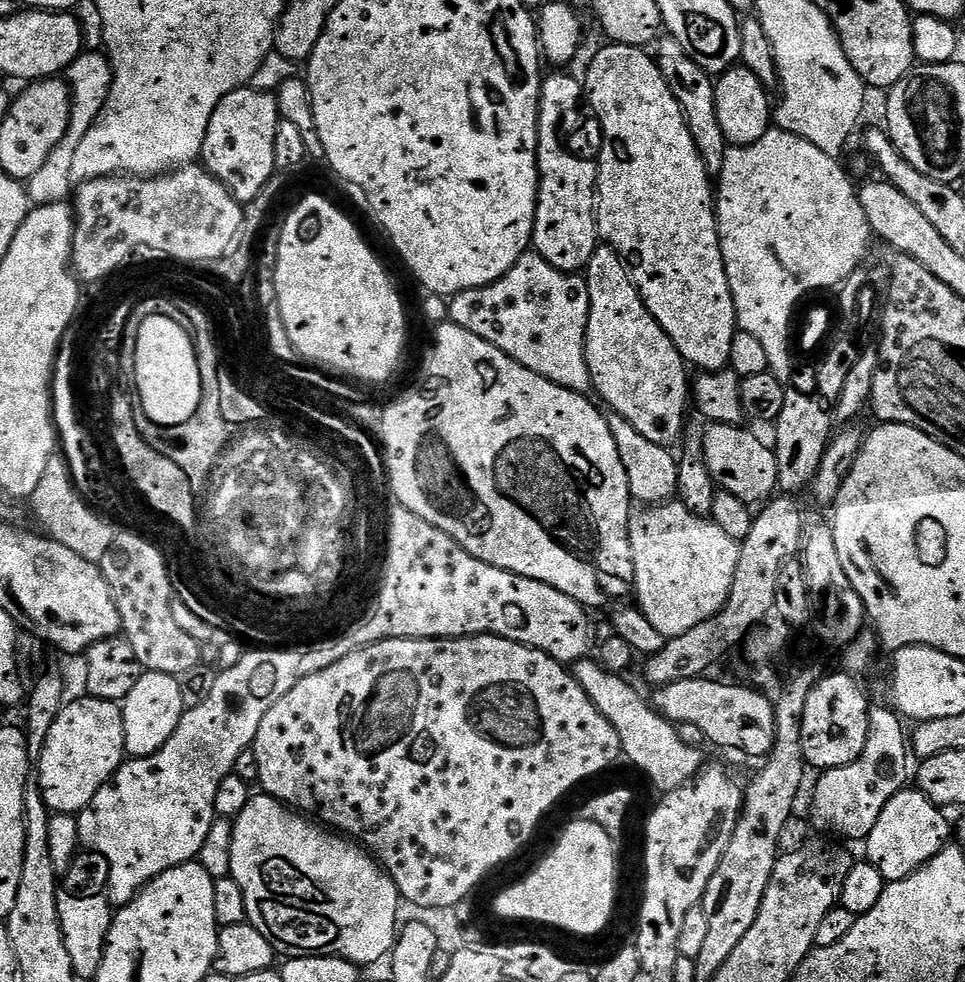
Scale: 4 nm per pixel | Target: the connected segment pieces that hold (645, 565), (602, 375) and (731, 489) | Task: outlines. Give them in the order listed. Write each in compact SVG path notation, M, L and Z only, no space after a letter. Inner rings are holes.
M665 502L640 511L633 515L628 524L636 575L635 603L659 634L667 638L681 636L686 634L686 630L694 630L694 626L706 622L722 610L732 589L734 570L738 570L740 544L730 538L730 534L726 534L726 530L722 530L722 526L718 526L715 520L696 516L679 502Z
M598 246L590 258L587 268L582 273L588 281L590 290L590 314L586 326L586 366L588 367L588 379L591 387L601 397L603 403L610 405L642 438L650 438L658 446L666 449L673 447L672 443L679 441L686 431L686 419L688 408L690 412L690 376L688 380L689 365L678 354L674 342L658 326L654 314L646 310L646 306L640 297L640 291L632 280L632 274L628 270L624 259L613 248Z
M711 423L705 429L703 448L704 460L717 485L744 504L763 503L777 491L778 468L773 449L744 426Z

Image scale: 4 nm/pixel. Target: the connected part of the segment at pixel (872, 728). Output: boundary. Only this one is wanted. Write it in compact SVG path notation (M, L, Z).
M889 707L869 709L868 726L866 734L866 743L862 748L862 752L854 762L844 767L825 769L814 788L812 800L810 802L810 814L808 820L811 827L820 834L829 834L833 837L842 836L848 840L867 841L867 838L873 830L874 825L878 822L878 816L886 806L886 802L894 796L894 794L905 789L907 778L910 778L910 768L908 772L908 740L906 732L903 732L904 726L901 717Z

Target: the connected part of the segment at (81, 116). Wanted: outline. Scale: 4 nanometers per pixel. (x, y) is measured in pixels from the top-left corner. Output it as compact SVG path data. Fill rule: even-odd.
M85 50L78 58L74 58L72 65L66 69L66 83L72 94L72 110L66 134L60 145L52 151L50 158L46 158L46 166L42 166L42 170L38 170L38 174L34 174L26 181L29 201L36 206L63 204L73 195L74 181L70 170L74 167L74 154L77 153L82 138L86 138L90 126L94 126L98 114L102 114L102 110L110 98L112 62L103 51Z

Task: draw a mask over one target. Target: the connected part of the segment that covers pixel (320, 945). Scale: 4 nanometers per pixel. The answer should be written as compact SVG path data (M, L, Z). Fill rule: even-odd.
M267 794L259 795L253 795L248 801L246 810L242 810L242 814L234 817L232 845L230 846L231 878L234 882L238 882L238 886L242 886L242 898L246 898L247 923L254 925L258 930L258 934L263 934L266 942L270 942L270 946L274 951L284 958L295 958L297 956L340 956L357 966L376 964L383 956L385 959L396 944L398 925L401 923L400 904L402 905L402 897L395 882L388 877L383 867L359 843L353 842L351 839L345 838L343 835L337 834L335 831L329 830L319 823L313 822L307 815L301 814L299 811L289 808L288 805L280 803L273 796Z

